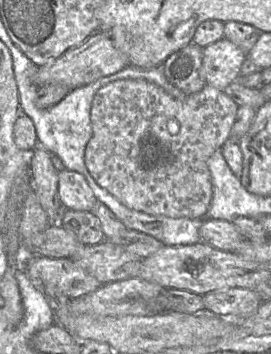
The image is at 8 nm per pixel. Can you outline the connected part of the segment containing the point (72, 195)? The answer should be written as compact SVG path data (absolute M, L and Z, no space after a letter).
M69 170L58 172L58 194L61 204L71 210L91 211L99 201L84 176Z

